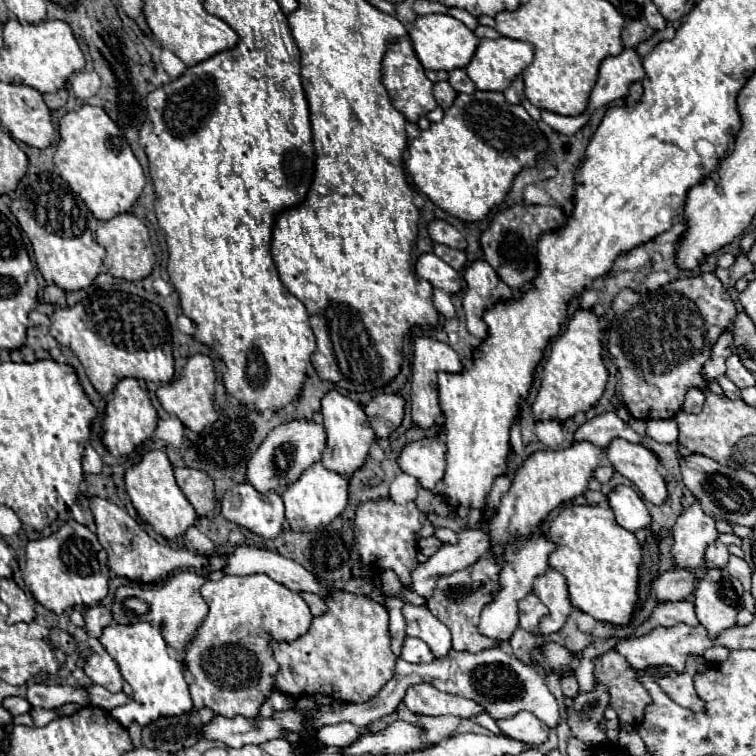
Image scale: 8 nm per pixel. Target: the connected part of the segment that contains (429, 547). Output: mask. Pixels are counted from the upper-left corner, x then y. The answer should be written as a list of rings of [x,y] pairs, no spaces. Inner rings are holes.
[[[435,536],[422,538],[418,542],[418,548],[427,558],[432,556],[443,545]]]

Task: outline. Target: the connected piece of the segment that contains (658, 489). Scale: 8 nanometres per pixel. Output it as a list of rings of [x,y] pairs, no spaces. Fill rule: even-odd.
[[[613,439],[607,447],[607,459],[613,463],[617,473],[625,475],[639,489],[647,501],[661,505],[667,499],[665,479],[653,451],[645,449],[643,445],[627,443],[625,439]]]

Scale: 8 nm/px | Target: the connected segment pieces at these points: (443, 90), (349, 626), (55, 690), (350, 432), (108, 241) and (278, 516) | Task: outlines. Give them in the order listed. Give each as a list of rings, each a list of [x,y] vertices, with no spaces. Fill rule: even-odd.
[[[439,81],[439,83],[435,83],[435,87],[433,87],[433,95],[435,95],[435,101],[439,103],[439,107],[447,109],[447,107],[451,107],[451,103],[455,101],[457,91],[449,85],[449,81]]]
[[[333,591],[324,599],[327,613],[315,617],[307,635],[293,643],[271,643],[281,665],[275,687],[291,697],[321,693],[335,701],[365,703],[395,675],[397,657],[389,645],[387,609],[365,595]]]
[[[29,685],[27,701],[31,707],[55,709],[63,703],[81,703],[87,705],[87,695],[83,695],[81,687],[61,687],[61,685]]]
[[[329,391],[321,399],[321,415],[323,415],[325,433],[327,433],[327,447],[323,451],[321,463],[329,471],[351,477],[355,471],[359,471],[363,467],[367,451],[369,451],[371,443],[375,441],[375,433],[371,431],[371,425],[367,423],[367,415],[361,405],[357,405],[349,397],[341,395],[339,391]]]
[[[121,213],[109,221],[101,221],[97,227],[97,243],[105,247],[107,255],[103,259],[103,267],[113,277],[121,277],[127,281],[139,281],[145,279],[155,265],[155,253],[151,249],[149,231],[143,221],[139,221],[131,213]]]
[[[241,483],[223,495],[221,515],[241,529],[265,539],[275,539],[285,523],[281,497],[273,491],[259,495],[249,483]]]

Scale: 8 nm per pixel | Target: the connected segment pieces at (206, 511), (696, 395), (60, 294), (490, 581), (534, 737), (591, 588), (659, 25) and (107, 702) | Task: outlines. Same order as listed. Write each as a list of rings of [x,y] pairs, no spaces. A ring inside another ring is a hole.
[[[177,467],[175,479],[183,495],[193,505],[195,513],[199,517],[213,517],[213,507],[215,507],[213,481],[205,473],[197,469],[189,469],[189,467]]]
[[[689,389],[686,393],[682,410],[688,413],[699,413],[701,407],[703,407],[703,401],[705,401],[705,393],[703,391]]]
[[[57,285],[45,287],[45,301],[51,305],[67,305],[65,303],[65,291],[61,291],[61,287],[57,287]]]
[[[485,555],[479,561],[475,561],[471,567],[437,579],[437,587],[429,597],[429,611],[451,631],[455,651],[479,653],[483,649],[491,649],[499,645],[495,639],[489,639],[479,633],[479,615],[483,607],[491,603],[495,595],[501,591],[499,573],[501,573],[501,557]]]
[[[519,711],[517,715],[513,715],[509,719],[497,721],[497,725],[507,737],[523,741],[523,743],[531,743],[535,747],[545,743],[547,735],[549,735],[549,727],[529,711]]]
[[[563,507],[549,527],[549,537],[557,543],[557,549],[549,555],[549,565],[565,575],[573,607],[597,621],[627,625],[637,605],[639,565],[643,553],[637,537],[615,523],[611,507]]]
[[[647,3],[645,5],[645,9],[643,9],[643,13],[645,13],[645,19],[647,19],[647,23],[655,29],[655,31],[661,31],[661,29],[665,29],[665,25],[667,25],[667,21],[665,21],[665,17],[657,11],[657,7],[653,5],[653,3]]]
[[[89,685],[85,687],[85,691],[89,695],[89,703],[105,711],[111,711],[113,707],[119,707],[131,701],[131,697],[127,697],[125,693],[109,693],[105,687],[99,687],[99,685]]]

